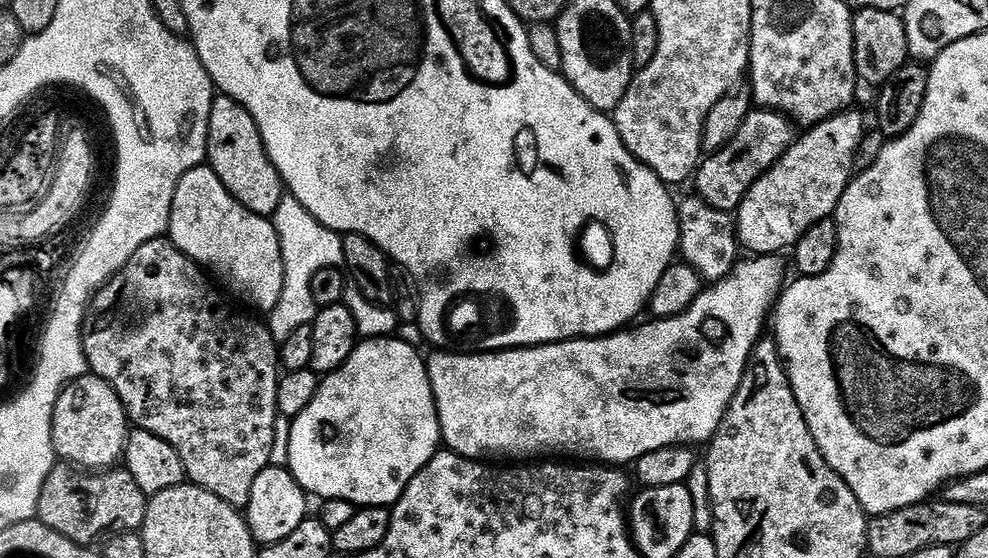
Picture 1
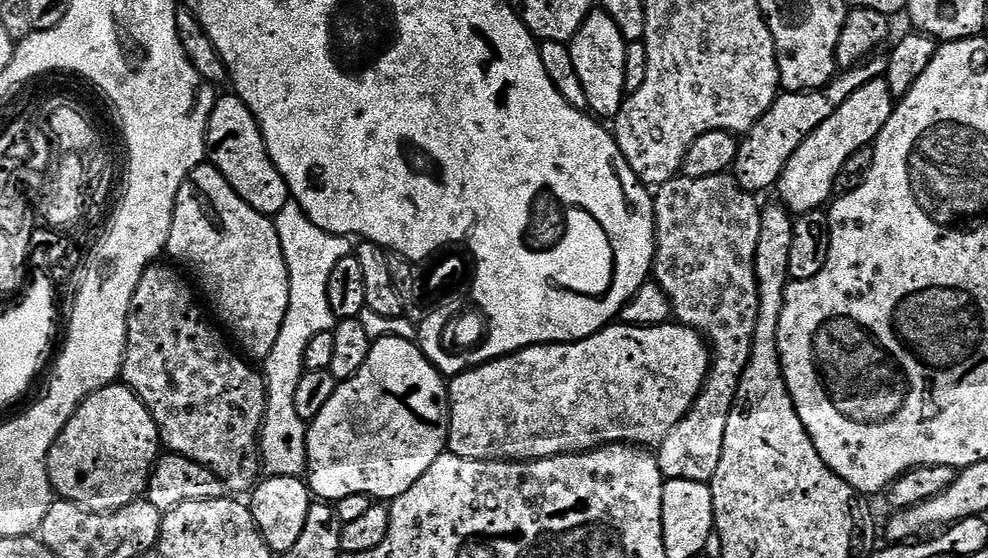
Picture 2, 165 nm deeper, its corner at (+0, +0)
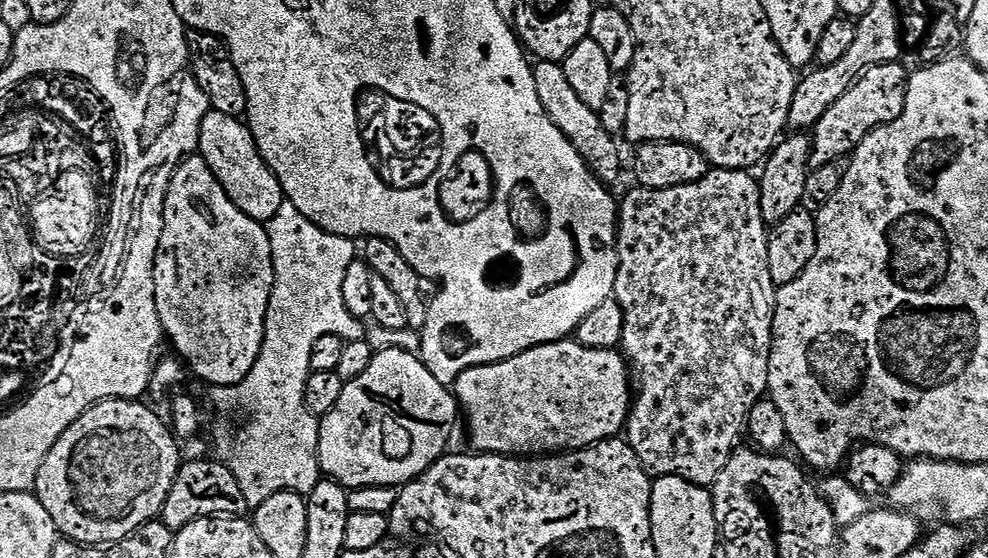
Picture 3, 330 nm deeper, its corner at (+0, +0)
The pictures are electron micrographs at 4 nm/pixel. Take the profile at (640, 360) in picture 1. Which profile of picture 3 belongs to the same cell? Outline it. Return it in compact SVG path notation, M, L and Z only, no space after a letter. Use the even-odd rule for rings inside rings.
M572 338L557 340L555 344L540 344L537 348L526 350L522 354L510 357L509 360L500 360L496 364L483 364L477 368L467 368L454 380L454 395L468 411L468 424L472 427L472 444L477 453L495 454L497 456L515 456L517 458L532 458L537 454L556 454L561 450L575 450L590 448L600 444L603 440L619 437L625 431L629 420L632 396L628 393L628 378L630 382L630 368L625 357L612 348L587 348L584 344Z

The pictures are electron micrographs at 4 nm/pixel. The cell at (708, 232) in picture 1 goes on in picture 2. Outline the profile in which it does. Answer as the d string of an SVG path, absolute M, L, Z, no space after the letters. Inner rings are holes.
M731 174L723 176L711 176L710 178L690 178L686 175L679 175L676 179L659 185L654 192L654 218L656 219L656 259L654 261L654 280L660 288L668 295L668 301L672 303L672 311L675 319L684 324L687 328L694 328L705 341L710 345L710 371L708 377L704 379L704 388L696 395L696 400L674 430L666 434L666 438L658 446L655 453L656 461L660 467L665 481L685 480L686 482L702 482L708 484L714 478L718 470L718 458L722 458L722 438L726 438L726 418L734 406L736 391L740 385L740 376L746 370L750 362L750 350L754 342L754 326L758 316L758 282L754 274L754 254L758 250L758 226L760 225L761 205L756 205L757 197L751 192L742 190L736 184L736 180Z

